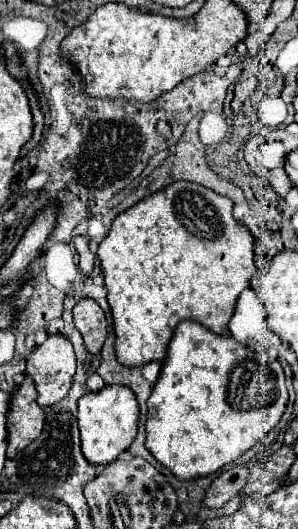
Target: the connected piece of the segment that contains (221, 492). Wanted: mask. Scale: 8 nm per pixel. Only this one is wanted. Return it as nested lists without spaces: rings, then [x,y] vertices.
[[[233,466],[221,472],[205,492],[203,504],[207,508],[221,508],[225,502],[229,502],[233,496],[239,494],[239,490],[247,484],[247,478],[249,478],[247,466]]]

